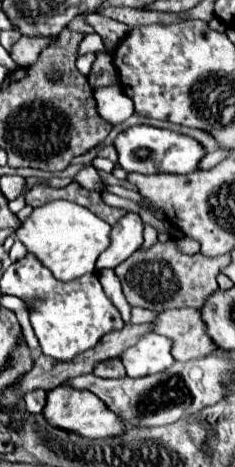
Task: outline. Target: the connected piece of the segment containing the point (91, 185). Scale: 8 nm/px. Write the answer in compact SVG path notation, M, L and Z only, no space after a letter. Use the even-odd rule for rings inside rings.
M84 166L84 168L74 176L74 180L76 180L78 184L82 184L84 188L88 188L88 190L102 190L102 180L100 180L100 176L98 176L98 172L96 172L94 166Z

